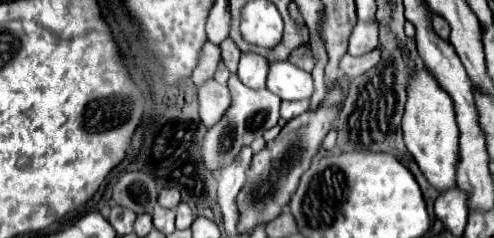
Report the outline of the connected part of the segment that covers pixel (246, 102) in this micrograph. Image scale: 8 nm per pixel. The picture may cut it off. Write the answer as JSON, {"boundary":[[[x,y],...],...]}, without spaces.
{"boundary":[[[237,76],[229,78],[229,90],[231,90],[231,106],[227,108],[223,118],[215,126],[211,126],[211,130],[207,130],[203,144],[201,144],[201,160],[203,160],[205,168],[211,172],[227,168],[245,146],[251,146],[251,142],[255,138],[263,136],[263,132],[269,130],[271,126],[275,126],[279,120],[281,98],[275,96],[273,92],[251,90],[251,88],[243,86]]]}

